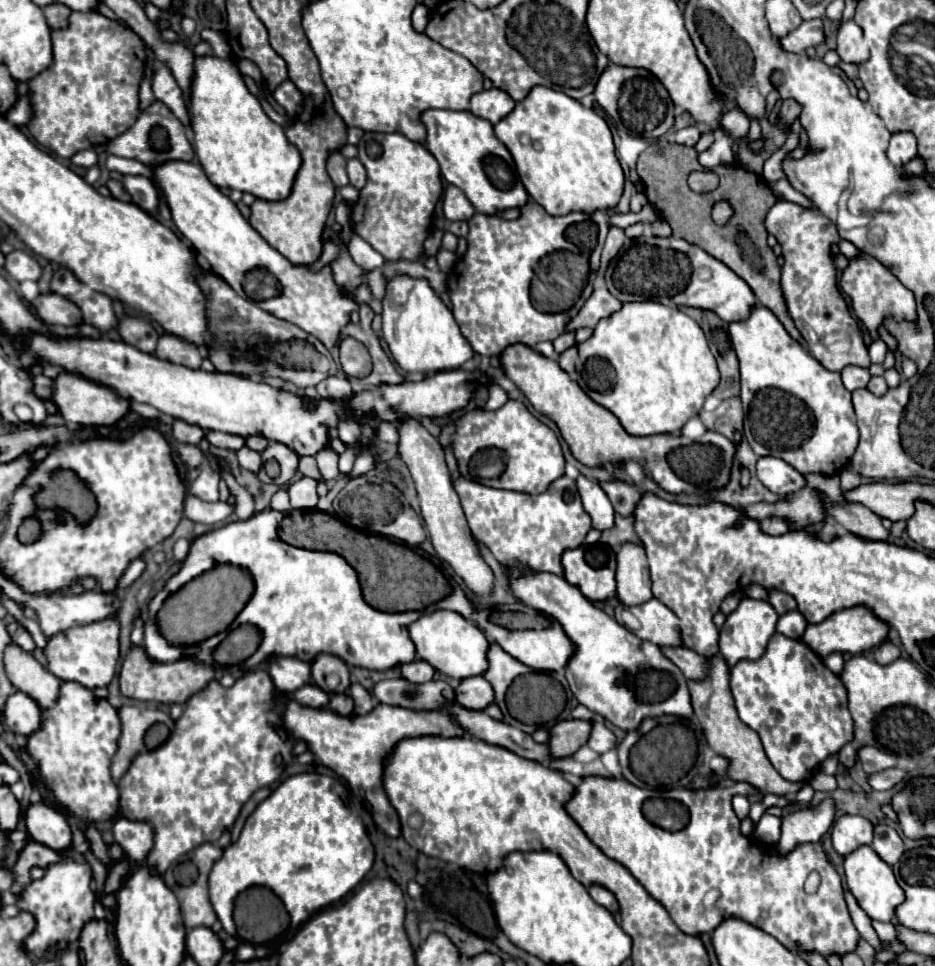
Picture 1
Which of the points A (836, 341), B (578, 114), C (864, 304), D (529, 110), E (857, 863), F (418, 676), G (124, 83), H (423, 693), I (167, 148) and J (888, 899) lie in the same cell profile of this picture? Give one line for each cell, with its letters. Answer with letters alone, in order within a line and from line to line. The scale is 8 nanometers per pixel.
A
B D
C
E J
F
G
H
I

